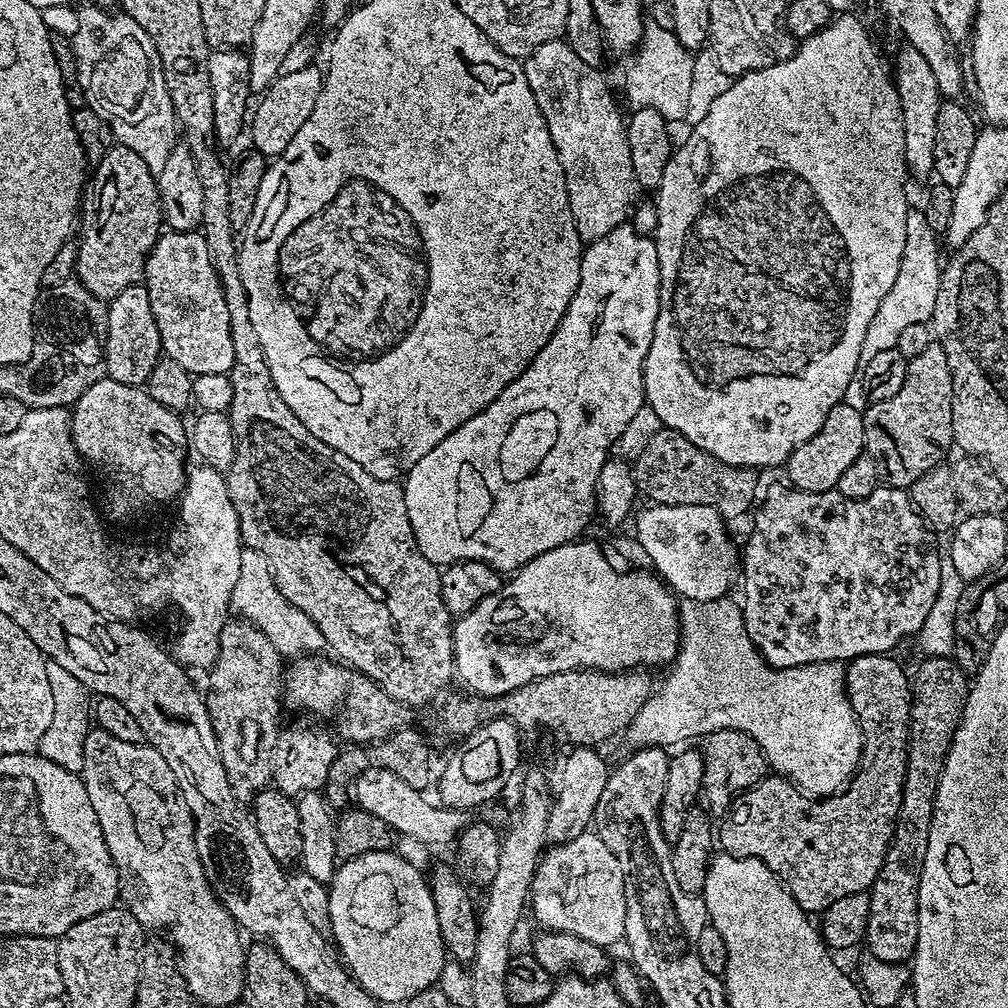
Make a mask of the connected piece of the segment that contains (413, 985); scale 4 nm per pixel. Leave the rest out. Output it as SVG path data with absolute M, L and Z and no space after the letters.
M375 851L345 859L337 867L328 889L331 933L336 934L343 963L370 995L381 1002L406 1002L418 990L431 988L440 979L446 963L446 949L440 932L433 889L424 881L425 873L403 859L399 851Z

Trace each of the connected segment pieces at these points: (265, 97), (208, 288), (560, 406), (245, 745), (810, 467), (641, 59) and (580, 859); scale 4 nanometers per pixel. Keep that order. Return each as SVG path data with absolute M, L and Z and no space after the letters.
M309 66L302 70L294 70L294 74L281 74L259 97L260 105L255 105L250 116L250 132L252 128L251 147L261 152L266 158L281 156L294 142L294 134L302 130L302 122L310 118L314 110L314 102L318 102L318 94L324 85L324 72Z
M171 230L161 234L144 263L144 279L142 283L144 289L148 291L150 310L154 310L154 322L158 322L158 334L160 335L160 346L163 355L168 356L174 362L178 362L178 366L182 366L182 370L192 373L193 377L201 376L202 374L231 373L232 367L234 366L234 342L230 339L230 310L226 310L226 294L222 290L222 282L212 265L210 250L206 250L206 242L204 241L203 235L199 231L174 232Z
M631 223L619 224L610 234L591 241L585 247L580 258L580 277L578 290L574 290L574 298L570 298L570 306L562 318L562 322L554 330L550 342L538 350L534 362L486 410L474 414L470 422L462 422L458 430L446 434L430 454L418 458L418 462L403 477L404 497L406 498L406 514L410 518L410 526L414 530L414 538L418 550L430 558L437 566L457 564L459 560L481 560L495 568L501 574L515 573L521 566L528 564L543 552L549 552L557 544L570 544L585 535L584 527L592 520L592 512L597 511L596 490L600 483L600 471L609 460L612 444L626 429L638 408L646 404L644 399L644 363L650 350L650 342L654 338L654 326L660 309L660 267L658 266L658 250L656 241L651 235L638 231Z
M243 618L225 620L220 631L220 649L207 673L206 703L222 766L226 766L226 778L242 802L251 801L255 793L273 783L272 753L276 751L281 727L285 671L280 652L274 650L274 642L258 626Z
M841 402L833 406L818 432L789 454L786 469L791 487L811 492L831 492L837 487L842 473L865 451L863 411L848 403Z
M651 22L645 23L644 36L640 39L638 51L631 57L632 65L629 66L628 77L624 80L624 92L632 103L631 107L658 110L658 114L662 114L669 122L683 121L689 105L693 57L693 53L682 46L674 32L662 30Z
M595 831L578 834L578 838L567 840L565 844L549 847L536 866L536 876L532 879L532 891L540 895L540 912L549 920L549 925L560 930L581 930L583 939L594 944L609 946L615 940L625 939L626 918L628 917L628 890L626 868L621 857Z

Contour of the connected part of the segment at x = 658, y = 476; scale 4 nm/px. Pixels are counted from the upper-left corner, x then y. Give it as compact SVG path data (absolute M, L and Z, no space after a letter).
M663 426L635 459L634 475L639 491L648 492L649 501L657 504L708 504L725 518L742 515L748 503L758 496L757 469L739 468L719 460L675 429Z

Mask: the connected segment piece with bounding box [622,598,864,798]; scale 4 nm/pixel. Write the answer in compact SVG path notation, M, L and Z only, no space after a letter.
M732 598L722 600L685 600L681 599L678 604L678 615L680 618L680 646L676 653L675 660L670 665L668 677L664 685L659 685L658 691L652 695L634 714L634 718L622 733L622 740L629 745L629 749L646 748L649 746L664 746L668 744L679 745L681 742L688 742L691 736L707 737L710 732L717 732L723 728L738 728L750 734L758 742L758 746L764 751L764 759L768 761L771 769L778 774L791 780L797 788L813 798L827 798L843 789L856 772L860 764L860 755L864 749L864 731L860 729L860 717L853 705L852 698L846 687L846 668L843 663L834 660L818 660L815 662L798 663L791 668L775 668L762 655L757 648L755 641L747 630L744 622L744 613L741 605L732 601Z

